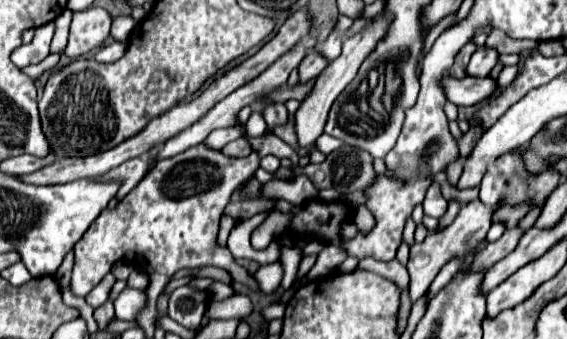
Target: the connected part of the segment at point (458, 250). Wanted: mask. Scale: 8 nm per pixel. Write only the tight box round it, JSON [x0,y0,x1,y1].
[407,200,497,302]

